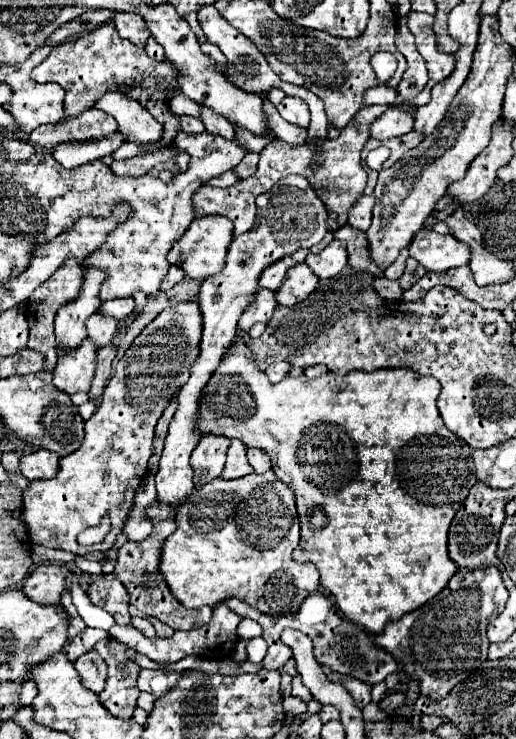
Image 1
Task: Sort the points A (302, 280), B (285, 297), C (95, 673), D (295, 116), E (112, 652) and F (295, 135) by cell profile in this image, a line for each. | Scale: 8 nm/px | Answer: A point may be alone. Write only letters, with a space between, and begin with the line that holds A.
A B
C
D
E
F

